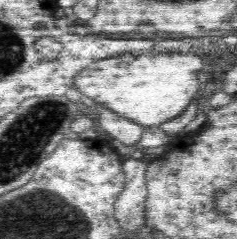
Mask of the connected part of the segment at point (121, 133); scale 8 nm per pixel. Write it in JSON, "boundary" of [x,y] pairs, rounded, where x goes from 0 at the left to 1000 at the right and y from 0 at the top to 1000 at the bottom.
{"boundary":[[[397,435],[392,452],[418,464],[414,523],[435,531],[447,561],[502,590],[519,611],[536,611],[540,623],[553,611],[578,611],[578,598],[595,590],[603,548],[620,544],[620,536],[578,510],[515,494],[468,456],[435,452],[418,435]]]}

